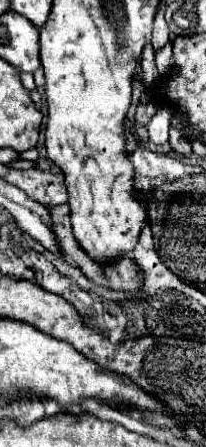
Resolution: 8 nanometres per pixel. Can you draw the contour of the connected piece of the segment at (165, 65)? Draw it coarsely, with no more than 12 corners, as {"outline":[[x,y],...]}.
{"outline":[[172,41],[155,53],[161,75],[173,68]]}

